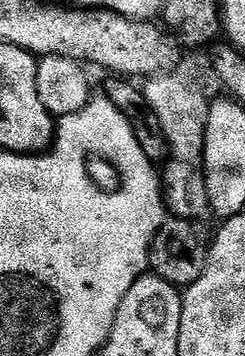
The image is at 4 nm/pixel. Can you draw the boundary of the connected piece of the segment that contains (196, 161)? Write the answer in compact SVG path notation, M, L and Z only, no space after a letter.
M180 70L161 71L151 76L145 82L148 84L143 84L142 90L146 101L150 101L150 109L158 113L158 121L162 121L162 131L166 133L168 142L169 156L162 167L162 190L167 210L175 218L199 221L209 218L212 209L204 176L204 146L210 98L194 72Z

